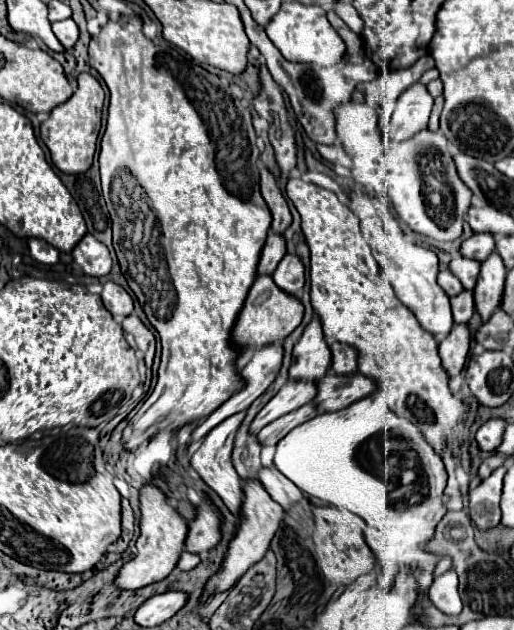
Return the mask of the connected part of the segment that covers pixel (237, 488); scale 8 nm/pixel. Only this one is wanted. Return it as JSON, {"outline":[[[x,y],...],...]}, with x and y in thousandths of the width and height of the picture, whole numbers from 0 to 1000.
{"outline":[[[461,654],[446,663],[438,663],[430,673],[422,673],[395,698],[391,711],[372,724],[372,740],[387,749],[387,756],[399,762],[399,768],[418,778],[430,794],[438,797],[438,803],[453,813],[453,816],[469,816],[469,800],[473,800],[473,778],[469,778],[469,759],[461,756],[453,737],[449,737],[449,714],[453,714],[453,698],[457,698],[457,686],[461,679],[473,673],[481,654]]]}

